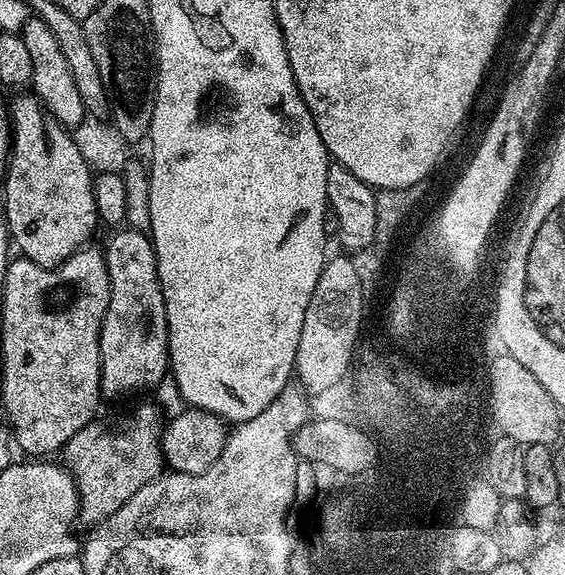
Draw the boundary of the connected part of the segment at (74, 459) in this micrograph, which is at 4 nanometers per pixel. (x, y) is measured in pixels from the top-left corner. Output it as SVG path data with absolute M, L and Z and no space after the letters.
M157 404L142 405L123 417L90 421L68 439L60 457L78 489L78 521L97 527L108 520L140 487L161 477L164 472L162 435L164 421Z

